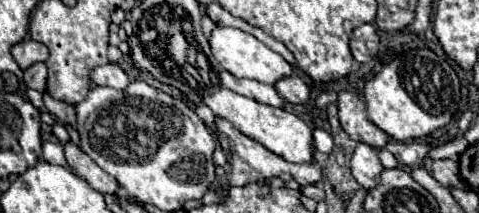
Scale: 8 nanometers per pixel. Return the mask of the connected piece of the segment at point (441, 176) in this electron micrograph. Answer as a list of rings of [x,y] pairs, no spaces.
[[[449,159],[434,160],[431,165],[431,173],[441,185],[447,185],[447,187],[457,185],[461,181],[458,162]]]

